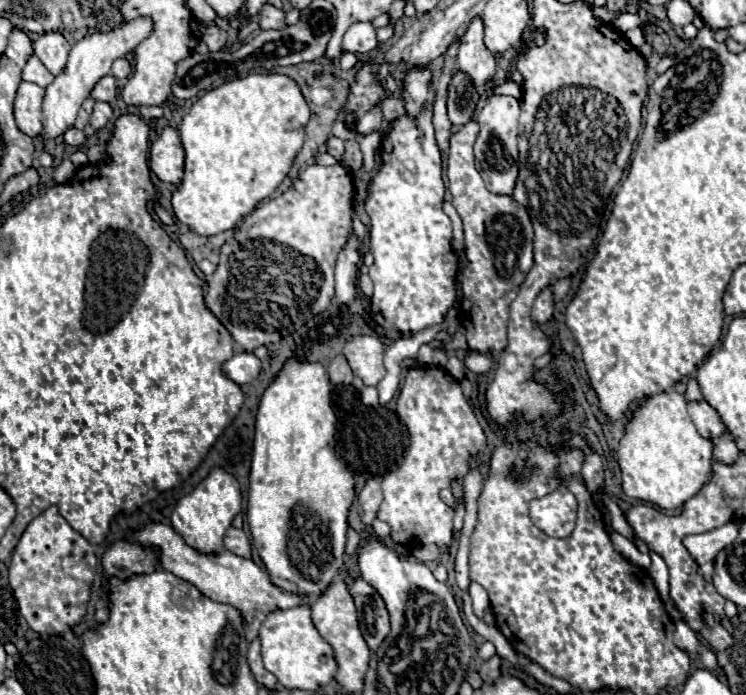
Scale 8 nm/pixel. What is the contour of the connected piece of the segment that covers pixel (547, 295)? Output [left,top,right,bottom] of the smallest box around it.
[532,286,556,324]

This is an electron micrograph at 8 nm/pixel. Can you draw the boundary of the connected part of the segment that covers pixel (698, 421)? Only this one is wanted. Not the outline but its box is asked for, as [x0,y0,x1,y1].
[688,402,728,440]

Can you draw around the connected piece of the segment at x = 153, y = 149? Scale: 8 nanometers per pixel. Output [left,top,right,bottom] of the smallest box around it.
[150,124,184,186]

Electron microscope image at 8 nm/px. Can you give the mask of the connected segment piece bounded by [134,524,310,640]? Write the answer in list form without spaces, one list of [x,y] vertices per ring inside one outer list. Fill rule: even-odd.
[[[148,524],[146,528],[134,532],[134,540],[138,544],[144,544],[144,546],[158,546],[162,550],[164,570],[168,570],[168,572],[176,574],[178,578],[194,584],[204,596],[208,596],[216,602],[222,602],[222,604],[230,604],[236,610],[240,610],[242,618],[248,622],[248,630],[246,630],[248,640],[256,638],[260,624],[264,622],[264,618],[270,612],[280,610],[280,608],[296,608],[296,606],[310,602],[310,598],[304,596],[304,594],[286,592],[286,590],[278,588],[276,584],[272,584],[268,572],[264,568],[260,568],[254,560],[240,558],[240,556],[236,556],[228,550],[224,550],[216,556],[204,556],[204,554],[196,552],[170,526]]]

